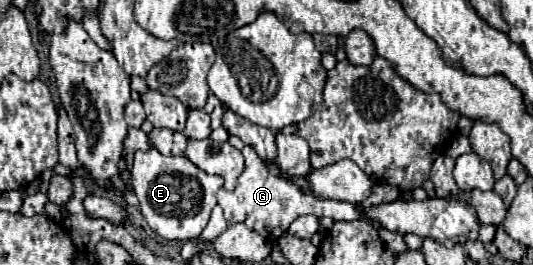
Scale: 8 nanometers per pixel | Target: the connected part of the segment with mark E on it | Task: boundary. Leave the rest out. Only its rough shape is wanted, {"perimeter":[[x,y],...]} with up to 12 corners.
{"perimeter":[[134,152],[132,190],[166,240],[198,238],[220,176]]}

